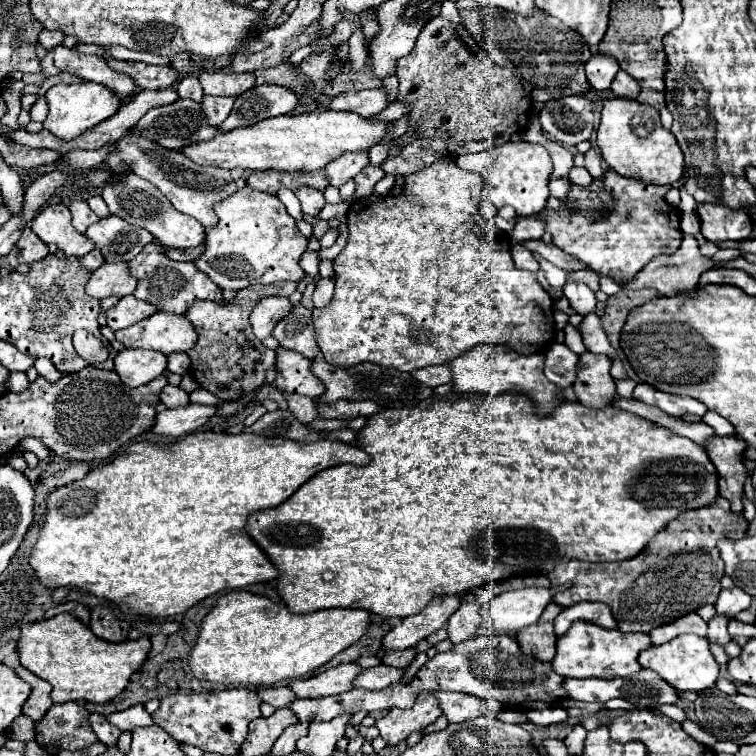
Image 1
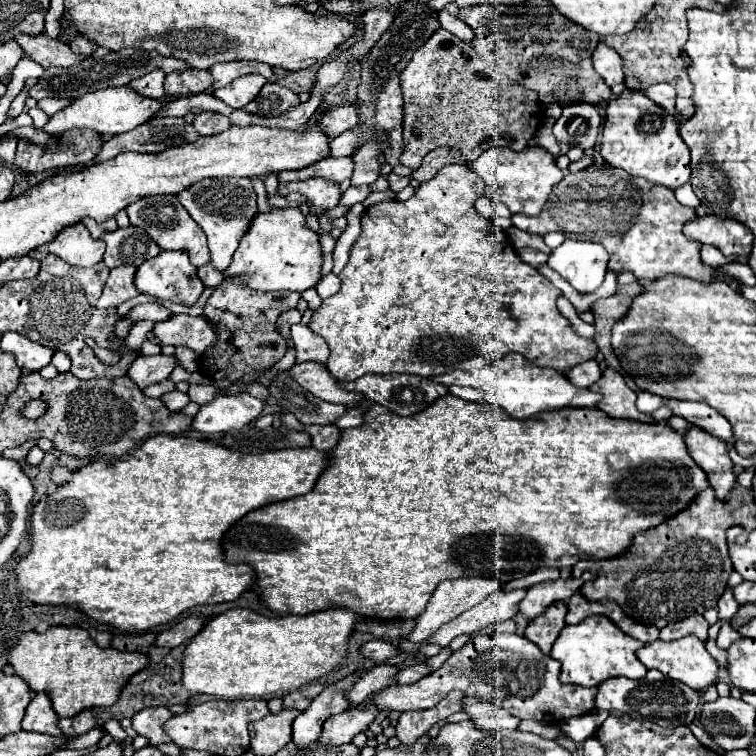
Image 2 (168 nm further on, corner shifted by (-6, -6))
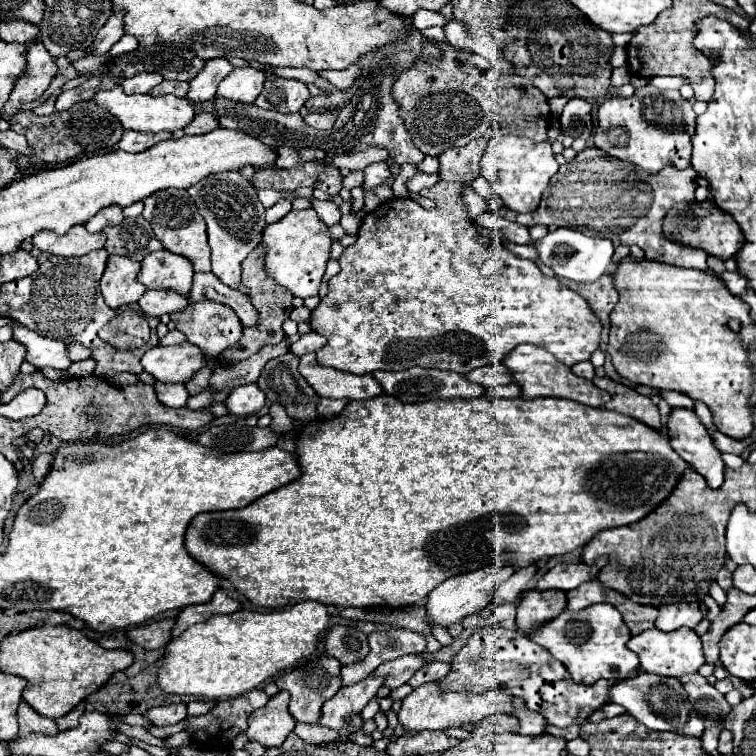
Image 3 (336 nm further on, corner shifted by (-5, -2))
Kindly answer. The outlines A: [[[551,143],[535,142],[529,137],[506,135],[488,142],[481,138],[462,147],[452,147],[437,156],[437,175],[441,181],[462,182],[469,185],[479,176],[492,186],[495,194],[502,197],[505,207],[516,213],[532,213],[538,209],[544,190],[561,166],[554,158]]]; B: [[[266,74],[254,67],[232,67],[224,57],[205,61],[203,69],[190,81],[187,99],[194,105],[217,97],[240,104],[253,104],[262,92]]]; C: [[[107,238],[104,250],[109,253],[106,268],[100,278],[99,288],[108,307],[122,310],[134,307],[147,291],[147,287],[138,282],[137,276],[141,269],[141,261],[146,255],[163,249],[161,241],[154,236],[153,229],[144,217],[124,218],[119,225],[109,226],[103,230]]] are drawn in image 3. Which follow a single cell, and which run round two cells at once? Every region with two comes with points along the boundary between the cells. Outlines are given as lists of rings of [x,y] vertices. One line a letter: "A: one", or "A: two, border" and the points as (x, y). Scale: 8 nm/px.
A: two, border (489, 142), (485, 146), (479, 161), (481, 175)
B: two, border (235, 68), (217, 85), (216, 94)
C: two, border (109, 254), (125, 255), (140, 262)

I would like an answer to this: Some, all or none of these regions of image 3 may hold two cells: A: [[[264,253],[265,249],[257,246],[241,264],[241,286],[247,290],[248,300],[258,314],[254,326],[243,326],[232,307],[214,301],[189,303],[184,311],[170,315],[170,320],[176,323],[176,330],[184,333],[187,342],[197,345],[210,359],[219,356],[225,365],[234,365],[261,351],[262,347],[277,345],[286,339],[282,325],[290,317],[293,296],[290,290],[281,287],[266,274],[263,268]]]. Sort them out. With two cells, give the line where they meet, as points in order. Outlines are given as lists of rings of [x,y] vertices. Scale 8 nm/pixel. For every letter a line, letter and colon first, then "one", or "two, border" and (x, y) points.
A: two, border (243, 326), (237, 341), (228, 346), (219, 356)

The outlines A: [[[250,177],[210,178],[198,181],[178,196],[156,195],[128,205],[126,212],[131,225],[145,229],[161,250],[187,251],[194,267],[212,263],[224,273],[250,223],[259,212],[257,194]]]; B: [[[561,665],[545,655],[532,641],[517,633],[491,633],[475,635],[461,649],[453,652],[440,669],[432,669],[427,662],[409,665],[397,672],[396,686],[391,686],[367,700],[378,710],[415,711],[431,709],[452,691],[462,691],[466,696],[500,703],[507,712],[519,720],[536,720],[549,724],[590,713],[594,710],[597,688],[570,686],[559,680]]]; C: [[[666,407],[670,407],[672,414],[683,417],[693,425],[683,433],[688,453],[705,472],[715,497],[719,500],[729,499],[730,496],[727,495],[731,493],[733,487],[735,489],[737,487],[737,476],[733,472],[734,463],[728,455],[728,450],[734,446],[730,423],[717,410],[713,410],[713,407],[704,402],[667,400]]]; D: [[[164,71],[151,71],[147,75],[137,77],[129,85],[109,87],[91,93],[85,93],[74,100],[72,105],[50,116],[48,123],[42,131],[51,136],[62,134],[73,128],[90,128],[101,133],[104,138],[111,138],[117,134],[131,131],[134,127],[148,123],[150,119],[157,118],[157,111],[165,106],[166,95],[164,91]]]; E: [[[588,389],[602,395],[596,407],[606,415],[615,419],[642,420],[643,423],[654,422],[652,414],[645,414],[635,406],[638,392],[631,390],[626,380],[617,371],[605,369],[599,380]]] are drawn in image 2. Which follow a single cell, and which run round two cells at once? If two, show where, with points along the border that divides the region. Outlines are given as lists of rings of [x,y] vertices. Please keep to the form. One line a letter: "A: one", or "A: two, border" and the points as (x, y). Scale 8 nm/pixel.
A: two, border (178, 196), (180, 204), (203, 231), (211, 261)
B: two, border (433, 669), (416, 682), (398, 684)
C: two, border (693, 426), (700, 427), (713, 436), (720, 438), (728, 449)
D: two, border (128, 86), (143, 96), (165, 99)
E: one

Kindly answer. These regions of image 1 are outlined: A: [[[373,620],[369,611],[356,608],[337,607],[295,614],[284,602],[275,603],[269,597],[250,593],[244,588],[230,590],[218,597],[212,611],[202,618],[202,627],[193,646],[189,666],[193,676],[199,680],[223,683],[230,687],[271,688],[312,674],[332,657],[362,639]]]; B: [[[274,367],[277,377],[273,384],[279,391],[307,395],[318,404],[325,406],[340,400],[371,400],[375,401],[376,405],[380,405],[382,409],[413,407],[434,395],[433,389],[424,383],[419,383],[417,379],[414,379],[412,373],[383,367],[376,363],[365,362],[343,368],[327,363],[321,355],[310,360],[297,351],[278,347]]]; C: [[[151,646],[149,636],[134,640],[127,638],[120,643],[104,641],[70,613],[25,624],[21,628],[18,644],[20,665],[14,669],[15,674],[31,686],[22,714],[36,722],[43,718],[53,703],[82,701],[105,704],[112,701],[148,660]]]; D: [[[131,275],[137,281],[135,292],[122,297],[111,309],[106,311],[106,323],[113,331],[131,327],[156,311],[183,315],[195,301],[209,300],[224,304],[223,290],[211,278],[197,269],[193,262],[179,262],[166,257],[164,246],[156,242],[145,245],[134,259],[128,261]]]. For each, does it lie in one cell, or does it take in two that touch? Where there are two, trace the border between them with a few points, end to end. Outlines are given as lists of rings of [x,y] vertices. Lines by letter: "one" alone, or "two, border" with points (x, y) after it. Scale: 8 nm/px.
A: one
B: two, border (312, 360), (309, 367), (310, 371), (322, 382), (323, 386), (322, 393), (315, 400)
C: two, border (20, 665), (24, 665), (51, 686), (51, 699), (54, 702)
D: two, border (132, 295), (146, 300), (157, 310)

